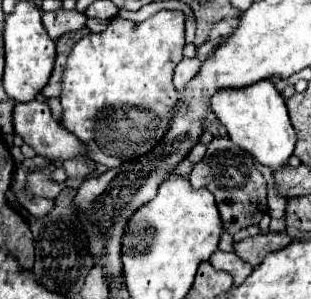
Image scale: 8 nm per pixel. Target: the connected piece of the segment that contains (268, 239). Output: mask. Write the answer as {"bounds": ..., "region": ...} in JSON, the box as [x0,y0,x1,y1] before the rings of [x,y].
{"bounds":[234,232,292,268],"region":[[[268,232],[268,234],[244,238],[242,242],[238,242],[234,246],[234,252],[256,268],[268,252],[276,252],[276,250],[288,246],[290,242],[292,242],[292,238],[286,232]]]}

